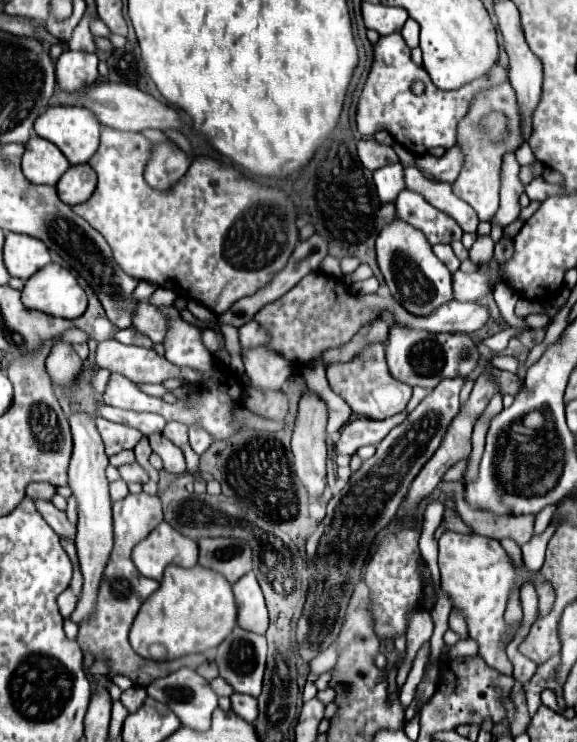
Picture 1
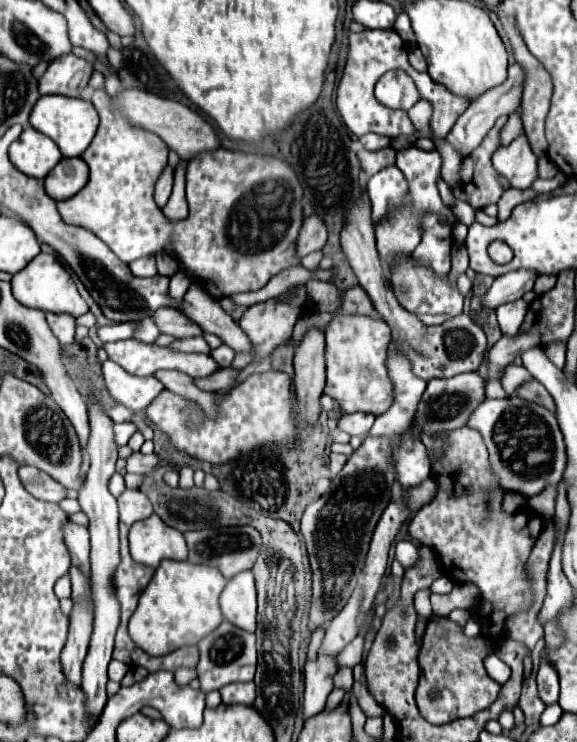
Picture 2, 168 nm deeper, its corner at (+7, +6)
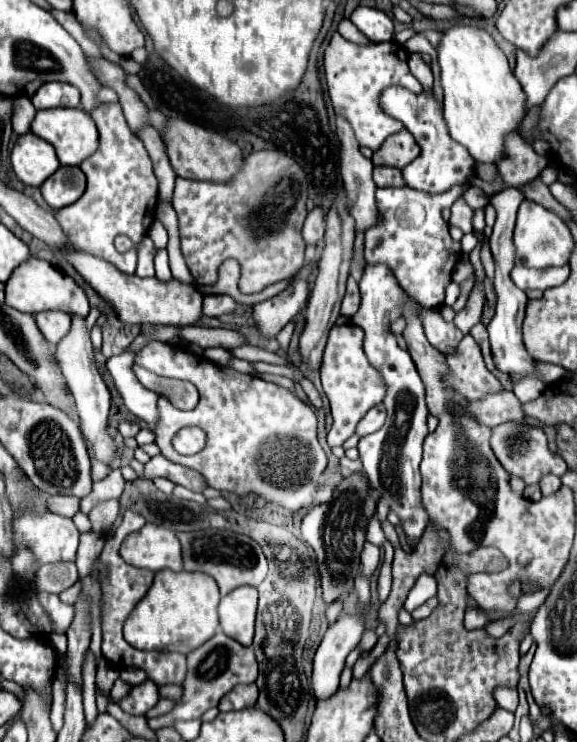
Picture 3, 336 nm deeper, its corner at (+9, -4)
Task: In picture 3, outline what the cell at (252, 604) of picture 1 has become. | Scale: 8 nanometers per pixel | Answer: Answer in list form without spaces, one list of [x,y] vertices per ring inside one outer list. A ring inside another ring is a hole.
[[[239,586],[219,602],[219,620],[221,628],[229,638],[241,642],[243,646],[251,646],[253,642],[253,626],[255,626],[255,610],[257,610],[257,588]]]

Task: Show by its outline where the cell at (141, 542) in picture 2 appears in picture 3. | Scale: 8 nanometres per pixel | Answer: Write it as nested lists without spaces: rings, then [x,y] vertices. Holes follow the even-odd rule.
[[[145,524],[139,532],[133,532],[121,544],[121,556],[127,564],[159,572],[169,568],[173,572],[183,570],[181,546],[173,530],[161,530],[161,526]]]

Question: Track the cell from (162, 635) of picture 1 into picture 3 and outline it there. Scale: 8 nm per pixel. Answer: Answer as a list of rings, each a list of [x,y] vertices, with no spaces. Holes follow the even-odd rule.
[[[161,570],[155,574],[149,594],[137,604],[137,610],[125,622],[125,640],[137,650],[165,650],[189,654],[191,650],[205,644],[219,630],[219,586],[209,574],[197,572],[171,572]]]

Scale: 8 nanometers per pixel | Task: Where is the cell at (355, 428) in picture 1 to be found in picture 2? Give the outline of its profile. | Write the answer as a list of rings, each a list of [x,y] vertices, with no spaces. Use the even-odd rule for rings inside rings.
[[[355,412],[355,414],[347,414],[347,416],[343,416],[339,420],[339,430],[347,432],[349,436],[365,438],[367,432],[371,430],[373,422],[375,422],[375,416],[373,414],[363,414],[363,412],[359,414],[359,412]]]

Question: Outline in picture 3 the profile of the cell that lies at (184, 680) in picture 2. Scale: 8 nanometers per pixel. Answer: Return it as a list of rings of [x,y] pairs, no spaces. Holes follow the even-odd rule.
[[[161,698],[161,702],[159,702],[153,710],[149,710],[149,716],[147,716],[147,718],[155,718],[155,716],[169,714],[173,708],[175,708],[175,700],[171,700],[171,698]]]

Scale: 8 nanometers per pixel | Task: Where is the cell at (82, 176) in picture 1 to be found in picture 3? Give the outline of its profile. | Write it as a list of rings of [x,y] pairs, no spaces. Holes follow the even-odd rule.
[[[61,166],[41,184],[41,194],[49,208],[59,210],[77,202],[85,192],[85,174],[79,166]]]

